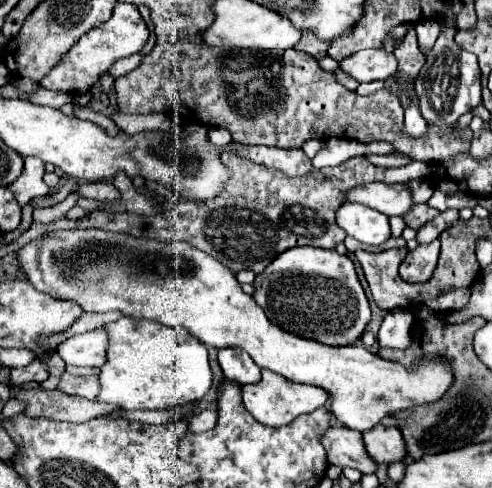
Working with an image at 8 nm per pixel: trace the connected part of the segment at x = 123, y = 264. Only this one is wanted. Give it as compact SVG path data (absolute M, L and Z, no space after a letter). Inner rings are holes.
M58 230L48 232L38 240L32 240L26 248L18 250L20 266L26 272L28 282L52 298L72 300L86 312L110 312L118 310L124 316L148 318L174 328L186 328L194 338L212 348L240 348L252 356L252 360L266 370L272 370L292 382L320 386L330 392L332 414L348 428L364 432L374 428L384 416L394 410L412 408L416 404L436 402L452 384L450 366L442 360L420 362L416 370L404 368L398 362L384 360L364 346L324 346L306 338L296 338L286 330L280 330L268 320L264 310L252 296L244 294L236 274L220 264L216 258L190 246L188 242L160 242L150 238L134 238L122 232L108 230Z

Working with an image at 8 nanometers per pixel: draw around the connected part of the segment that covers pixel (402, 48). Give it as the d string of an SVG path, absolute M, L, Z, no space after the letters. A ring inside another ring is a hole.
M414 26L408 28L402 44L394 50L394 56L398 58L398 84L402 84L408 90L410 82L418 76L418 72L426 60L424 54L418 50Z

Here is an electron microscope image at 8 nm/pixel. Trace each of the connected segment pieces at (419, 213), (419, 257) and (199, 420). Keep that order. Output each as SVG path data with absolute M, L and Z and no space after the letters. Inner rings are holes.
M416 204L416 206L404 216L404 220L406 220L406 226L418 230L418 228L422 228L426 222L430 222L432 218L436 218L436 214L438 214L438 210L430 208L428 204Z
M434 240L432 244L420 244L416 250L410 250L404 262L400 264L400 276L412 284L430 280L438 264L438 254L440 254L438 240Z
M204 408L204 410L192 414L190 424L188 424L188 430L190 430L190 432L206 432L206 430L210 430L210 428L216 424L216 420L218 420L216 410Z

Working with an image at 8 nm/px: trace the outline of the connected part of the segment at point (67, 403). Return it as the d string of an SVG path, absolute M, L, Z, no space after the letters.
M18 388L18 400L28 404L28 408L24 410L28 416L34 416L34 418L44 416L50 420L68 420L68 422L86 422L86 420L100 418L100 416L106 416L116 410L116 406L108 406L104 402L88 400L88 398L80 398L80 396L70 396L60 390L52 392L52 390L20 390Z

